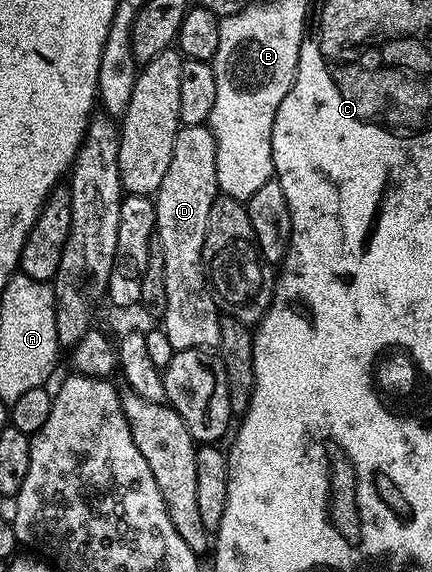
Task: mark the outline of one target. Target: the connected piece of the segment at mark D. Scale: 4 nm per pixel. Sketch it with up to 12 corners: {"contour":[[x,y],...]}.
{"contour":[[208,124],[181,125],[155,194],[174,351],[213,351],[201,263],[219,196]]}

